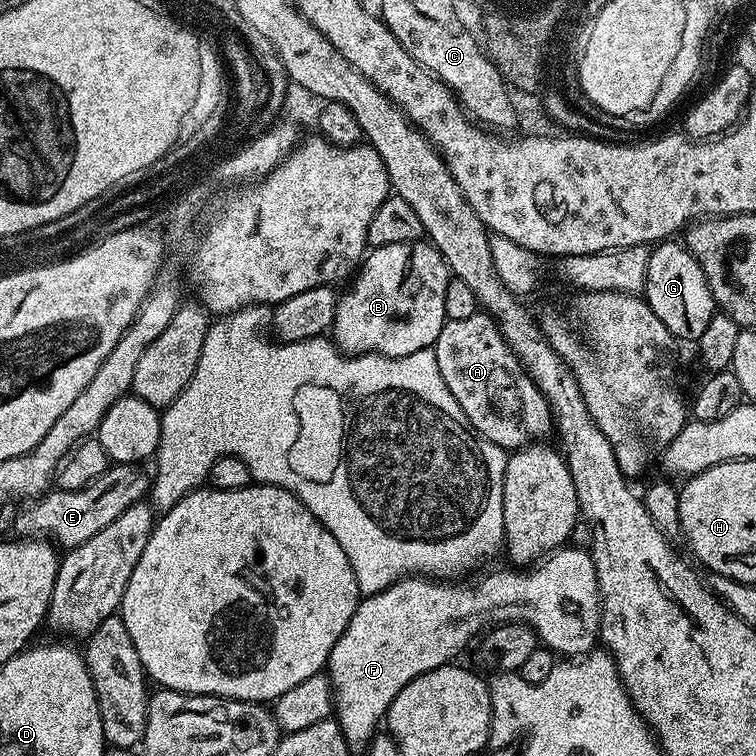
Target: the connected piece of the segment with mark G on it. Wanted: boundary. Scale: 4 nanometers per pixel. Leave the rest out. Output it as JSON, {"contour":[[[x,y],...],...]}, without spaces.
{"contour":[[[660,242],[652,248],[642,295],[654,310],[654,314],[662,318],[666,330],[670,330],[670,334],[680,342],[699,341],[712,313],[717,311],[710,286],[702,274],[702,266],[698,266],[696,259],[680,242]]]}

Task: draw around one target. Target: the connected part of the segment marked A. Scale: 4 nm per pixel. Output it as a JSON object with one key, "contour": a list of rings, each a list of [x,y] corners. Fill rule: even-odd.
{"contour":[[[479,311],[474,318],[445,319],[434,347],[442,382],[450,386],[450,394],[477,432],[505,450],[521,447],[520,436],[543,437],[544,423],[550,420],[548,403],[524,373],[520,359],[508,349],[491,316]]]}

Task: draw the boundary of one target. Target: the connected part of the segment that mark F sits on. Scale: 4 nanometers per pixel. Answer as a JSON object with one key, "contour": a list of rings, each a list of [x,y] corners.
{"contour":[[[565,546],[545,556],[531,570],[507,567],[496,568],[469,584],[405,576],[386,590],[365,595],[361,599],[350,626],[342,638],[334,642],[334,650],[330,650],[326,665],[326,675],[331,681],[334,697],[334,719],[339,722],[348,744],[367,745],[377,735],[376,723],[379,720],[381,723],[387,717],[390,702],[398,698],[398,692],[404,686],[430,670],[453,663],[456,655],[468,643],[471,645],[489,626],[509,622],[527,624],[535,630],[537,641],[543,647],[551,648],[553,653],[564,658],[583,658],[597,647],[600,639],[601,595],[591,551]]]}

